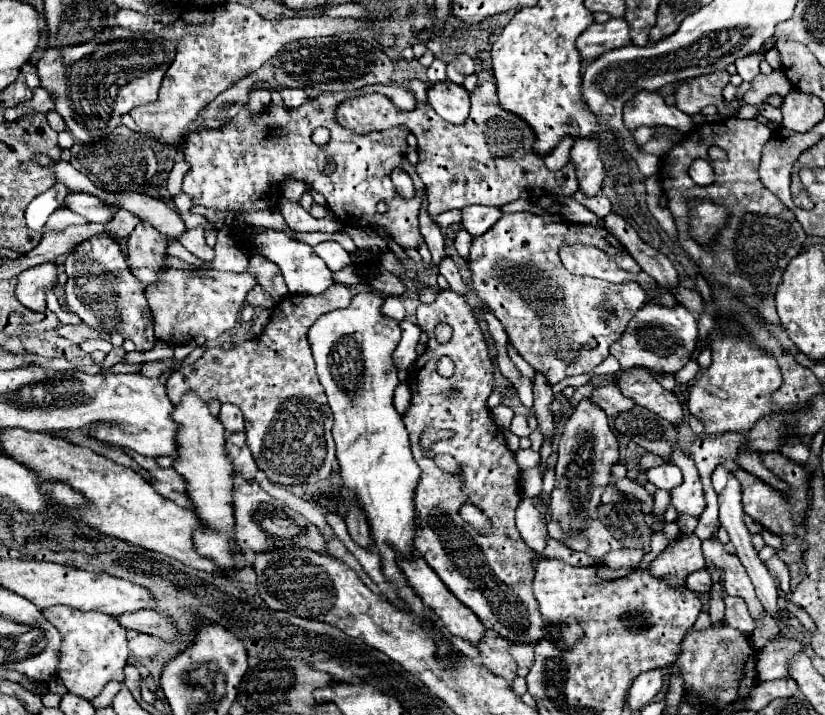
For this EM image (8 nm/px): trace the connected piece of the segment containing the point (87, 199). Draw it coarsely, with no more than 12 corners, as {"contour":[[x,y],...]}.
{"contour":[[68,193],[64,207],[92,223],[110,223],[112,209],[98,197]]}

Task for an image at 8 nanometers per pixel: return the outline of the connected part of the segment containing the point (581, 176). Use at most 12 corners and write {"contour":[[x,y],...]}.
{"contour":[[594,137],[574,139],[570,157],[580,191],[596,195],[604,165]]}

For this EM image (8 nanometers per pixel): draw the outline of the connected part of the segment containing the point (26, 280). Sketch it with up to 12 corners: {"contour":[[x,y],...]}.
{"contour":[[46,261],[18,275],[16,297],[32,311],[46,309],[58,263]]}

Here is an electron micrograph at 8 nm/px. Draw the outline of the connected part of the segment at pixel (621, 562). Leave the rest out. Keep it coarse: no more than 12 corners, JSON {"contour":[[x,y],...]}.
{"contour":[[610,551],[604,561],[610,567],[640,567],[646,551]]}

